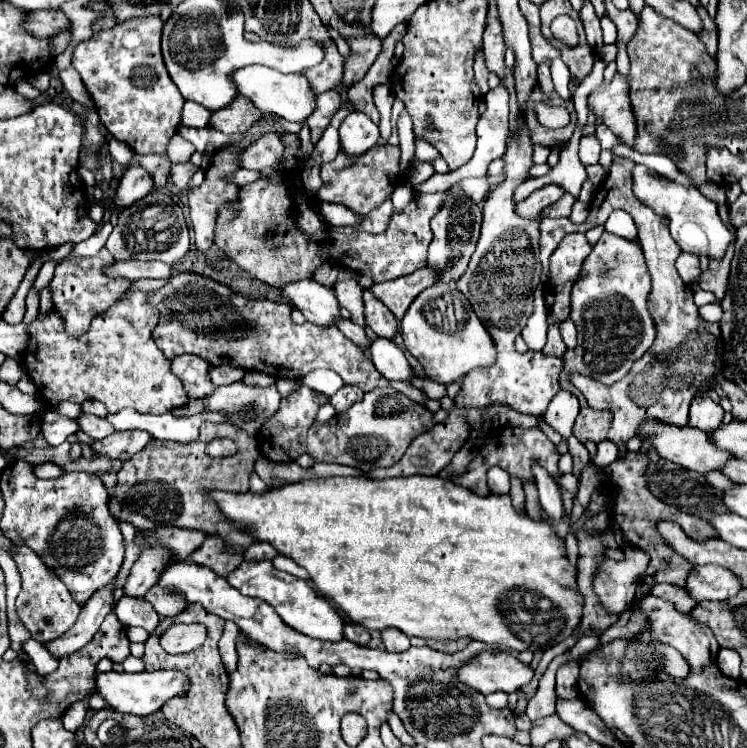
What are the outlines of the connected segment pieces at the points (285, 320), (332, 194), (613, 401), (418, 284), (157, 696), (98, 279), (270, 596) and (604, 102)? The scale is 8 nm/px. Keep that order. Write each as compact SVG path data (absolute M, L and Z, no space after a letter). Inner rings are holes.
M177 274L177 276L169 278L169 282L163 288L151 292L151 302L161 312L159 324L155 328L155 344L159 344L159 348L163 348L163 354L167 358L175 358L175 356L181 356L187 352L187 354L195 354L195 356L207 360L211 366L231 364L231 366L241 366L247 370L265 372L265 374L271 374L273 378L289 378L289 380L301 380L303 376L307 376L309 372L313 372L317 368L331 368L343 378L345 384L357 386L363 392L371 392L381 386L391 386L397 392L409 396L411 400L417 400L423 404L421 390L417 390L415 386L405 384L405 382L387 382L383 376L379 376L371 358L359 346L355 346L349 338L345 338L339 332L339 328L319 328L311 322L305 322L299 326L299 324L291 322L293 306L287 302L249 300L249 298L243 298L243 296L231 292L231 288L227 288L219 282L213 282L213 280L197 276L197 274Z
M375 144L373 152L367 152L355 160L339 152L339 156L331 164L321 166L323 186L317 192L317 200L343 204L355 214L367 214L395 190L395 184L401 182L399 162L401 162L399 146L389 146L389 144Z
M677 272L663 276L653 284L649 296L651 316L657 324L657 340L631 368L631 372L617 384L605 386L592 378L585 378L579 372L571 372L571 384L585 396L587 404L597 410L613 412L613 422L607 440L617 444L619 460L627 454L627 440L639 434L639 426L653 418L661 424L685 426L689 418L689 404L701 390L711 390L715 386L715 376L721 374L721 332L717 324L705 324L699 320L697 306L691 296L691 288L679 278ZM679 356L679 358L677 358ZM671 358L677 358L669 364ZM697 370L697 372L691 372Z
M423 266L411 276L381 282L381 284L371 286L369 290L375 292L375 296L397 316L397 320L401 321L401 316L407 312L415 296L423 292L425 288L433 286L437 278L439 278L439 270L435 266Z
M159 670L159 672L139 672L139 674L127 674L127 672L107 672L107 674L97 674L97 692L113 706L117 712L125 714L135 714L135 716L149 716L161 706L175 698L183 696L189 690L189 678L183 672L177 670Z
M105 248L93 258L71 256L59 262L55 268L55 276L51 280L53 306L63 316L69 334L83 334L87 330L87 324L91 322L91 316L105 312L131 286L129 280L111 280L103 276L103 264L113 264L113 256Z
M271 560L243 562L239 568L235 568L227 576L227 582L233 588L237 588L243 596L259 598L259 600L271 604L275 608L275 612L281 616L281 620L285 624L289 624L293 630L297 630L309 638L317 638L317 640L327 640L327 642L343 640L345 620L341 618L341 614L325 598L321 598L305 580L277 570Z
M621 74L605 90L597 90L589 96L589 106L595 110L597 118L603 118L605 126L617 134L625 146L635 144L635 118L629 100L629 84Z

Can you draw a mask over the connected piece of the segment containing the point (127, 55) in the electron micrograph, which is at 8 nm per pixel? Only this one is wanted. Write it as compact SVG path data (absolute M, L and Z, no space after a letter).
M159 16L129 18L111 30L99 30L91 40L81 42L73 52L73 66L81 74L103 126L111 132L111 136L125 142L137 154L165 152L169 140L181 124L181 110L185 100L179 96L179 90L167 76L167 68L161 56L161 28L163 20Z

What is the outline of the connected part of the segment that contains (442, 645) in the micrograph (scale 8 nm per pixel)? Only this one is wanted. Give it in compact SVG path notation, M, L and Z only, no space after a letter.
M427 640L427 646L445 654L455 654L463 650L469 644L469 640L449 640L449 642L439 642L439 640Z

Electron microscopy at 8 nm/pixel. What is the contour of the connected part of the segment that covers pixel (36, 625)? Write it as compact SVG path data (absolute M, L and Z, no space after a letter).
M15 544L9 554L17 562L17 568L21 574L21 592L17 596L19 620L29 630L31 638L41 642L41 644L47 644L51 640L61 638L75 624L75 620L81 612L81 604L75 602L71 592L67 592L67 586L55 576L55 572L51 572L43 564L43 560L35 552L31 552L31 548Z

